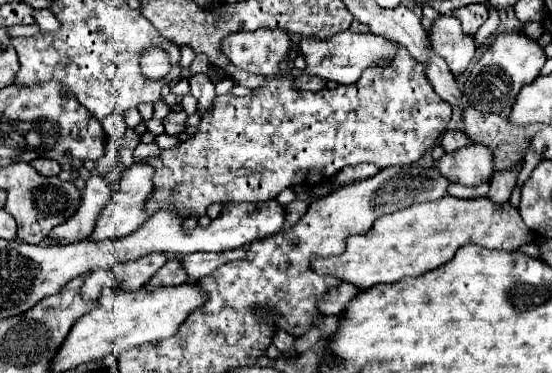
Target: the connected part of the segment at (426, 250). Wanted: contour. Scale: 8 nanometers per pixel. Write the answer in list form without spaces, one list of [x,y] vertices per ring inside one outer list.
[[[443,197],[439,201],[411,205],[403,211],[381,215],[373,227],[363,235],[351,235],[347,249],[339,257],[313,257],[309,267],[317,275],[329,275],[339,281],[353,283],[359,289],[373,287],[377,283],[395,283],[403,277],[417,277],[435,269],[455,255],[455,249],[475,243],[487,249],[515,251],[533,241],[533,233],[523,225],[519,211],[511,203],[495,205],[491,199],[457,199]]]

